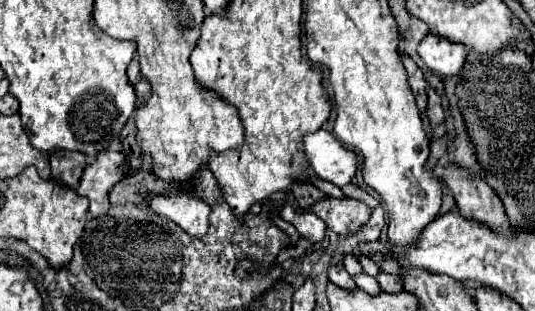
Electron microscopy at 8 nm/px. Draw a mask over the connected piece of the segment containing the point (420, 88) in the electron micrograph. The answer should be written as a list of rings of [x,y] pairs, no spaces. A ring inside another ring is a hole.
[[[401,57],[405,69],[407,69],[407,75],[409,75],[409,85],[413,89],[413,95],[417,99],[417,107],[419,111],[425,113],[427,109],[427,81],[425,81],[425,75],[423,71],[415,65],[415,61],[411,57]]]

